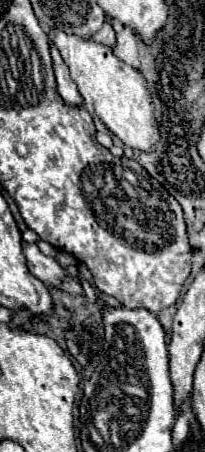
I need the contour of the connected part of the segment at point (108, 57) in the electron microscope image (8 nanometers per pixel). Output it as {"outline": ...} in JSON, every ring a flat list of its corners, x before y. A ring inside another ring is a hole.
{"outline":[[54,29,54,45,62,53,64,63,70,69,70,75,74,83,78,85,78,91,84,99,84,103,92,103,94,113,100,117,100,121,128,147,140,149,140,151,154,151,160,143,162,135,156,127,156,113,154,113,154,101,148,89,146,79,140,71,120,61,110,47,104,47,100,43,94,43,92,39,82,39,66,33,58,33]]}

